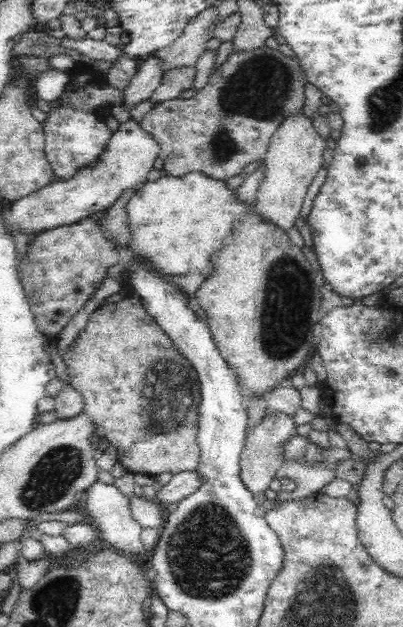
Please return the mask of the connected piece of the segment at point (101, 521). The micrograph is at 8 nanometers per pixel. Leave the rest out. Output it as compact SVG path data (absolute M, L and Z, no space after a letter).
M99 480L92 482L92 485L89 485L84 492L86 494L87 511L95 521L98 535L114 545L116 551L128 555L128 557L135 557L143 563L147 559L148 550L143 546L140 537L143 527L138 525L132 517L130 500L118 488L114 487L114 484L104 484Z

